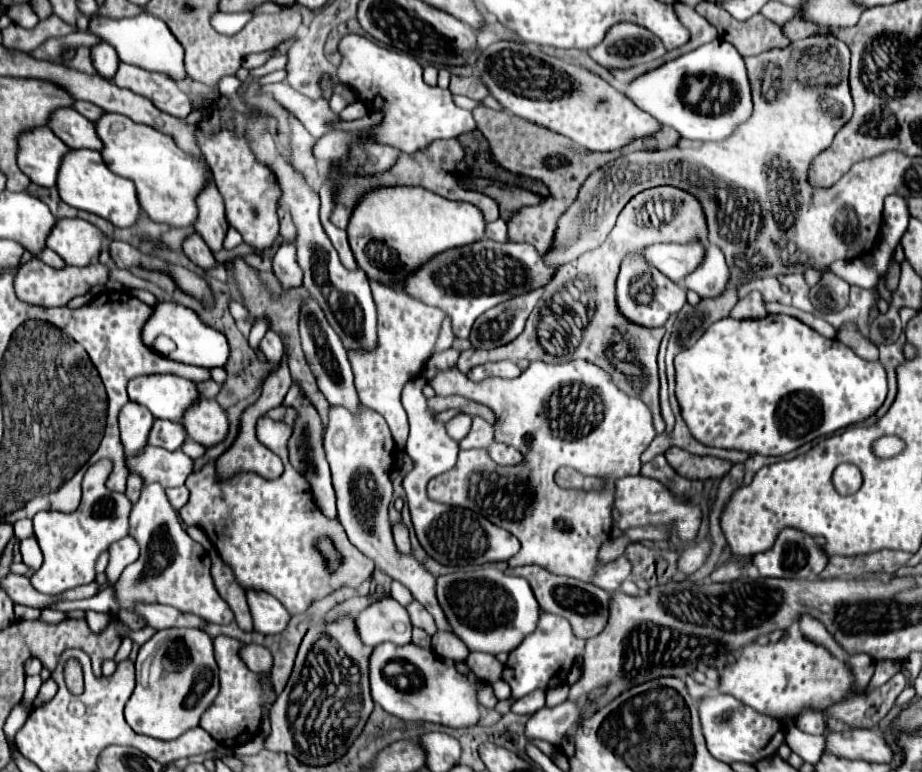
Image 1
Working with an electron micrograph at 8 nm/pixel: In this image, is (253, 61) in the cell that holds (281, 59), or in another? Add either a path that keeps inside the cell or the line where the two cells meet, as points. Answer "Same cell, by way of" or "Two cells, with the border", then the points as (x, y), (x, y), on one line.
Two cells, with the border (250, 71), (264, 65), (278, 52)

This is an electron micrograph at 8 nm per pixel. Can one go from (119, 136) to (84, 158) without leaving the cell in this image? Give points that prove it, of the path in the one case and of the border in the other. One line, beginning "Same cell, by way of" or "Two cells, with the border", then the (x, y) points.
Two cells, with the border (101, 152), (107, 167), (112, 169), (113, 173), (131, 179), (135, 183), (142, 212)

